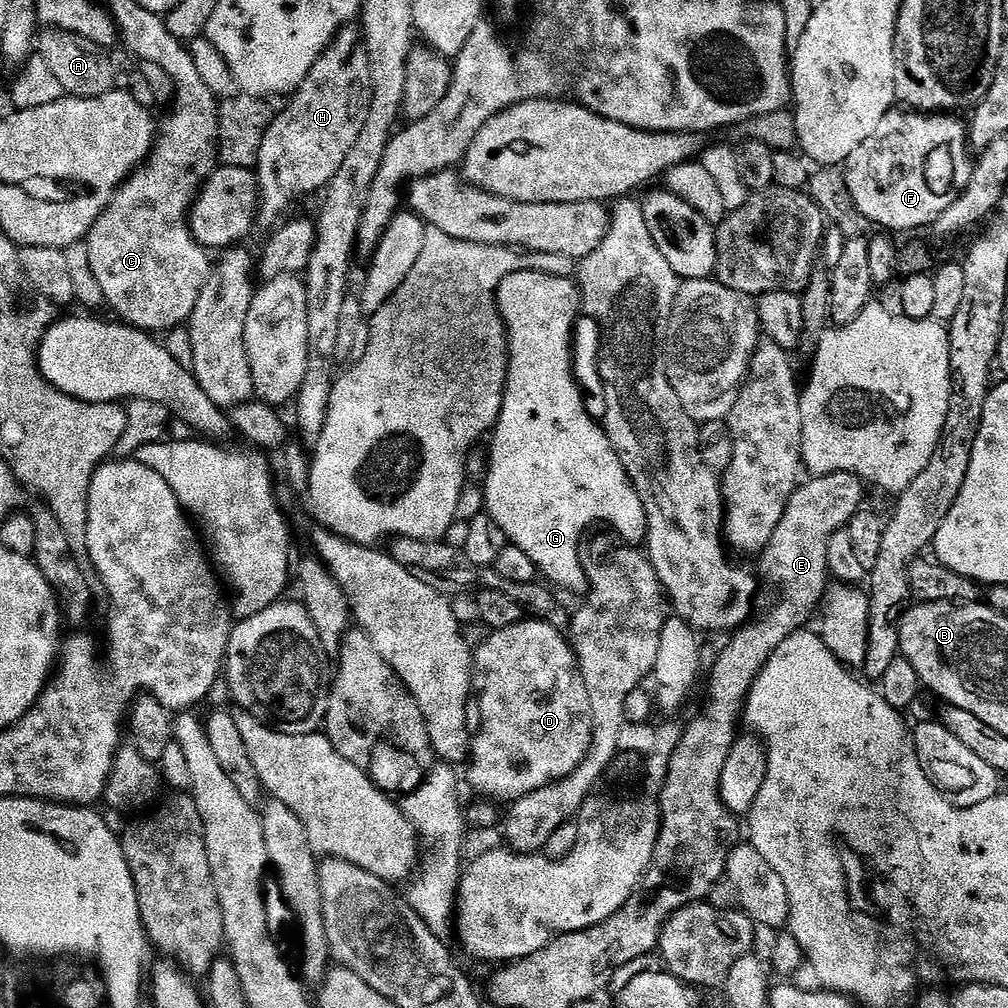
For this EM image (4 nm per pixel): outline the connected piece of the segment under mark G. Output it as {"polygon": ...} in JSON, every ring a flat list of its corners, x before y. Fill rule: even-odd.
{"polygon":[[525,270,510,274,502,281,496,291,496,305,500,311,500,317,504,319,504,328,508,331,508,387,504,393,500,417,496,419,495,429,490,436,492,452,487,453,487,471,482,480,484,483,484,504,488,507,485,508,486,514,490,518,494,518,494,522,498,522,498,526,504,531,510,544,518,546,518,550,524,551,536,563,539,575,549,585,555,586,557,589,565,588,568,592,584,594,588,592,589,587,583,562,580,560,580,546,589,529,593,526,607,526,613,533,620,536,624,543,640,546,645,543,648,534,648,519,646,518,646,510,642,506,642,498,636,493,636,488,630,477,627,476,605,429,587,412,586,396,577,384,573,372,573,328,582,308,580,289,569,277,563,274]]}

